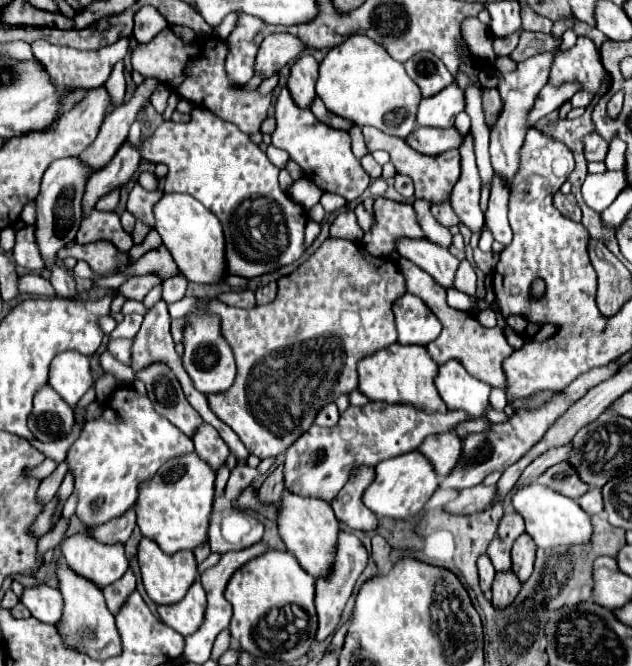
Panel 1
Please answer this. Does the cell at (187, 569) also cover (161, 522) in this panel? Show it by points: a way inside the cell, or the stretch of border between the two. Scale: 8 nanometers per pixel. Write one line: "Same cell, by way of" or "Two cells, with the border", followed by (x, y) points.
Two cells, with the border (142, 537), (156, 542), (159, 548), (168, 555), (175, 555), (175, 552), (180, 551), (193, 551)

